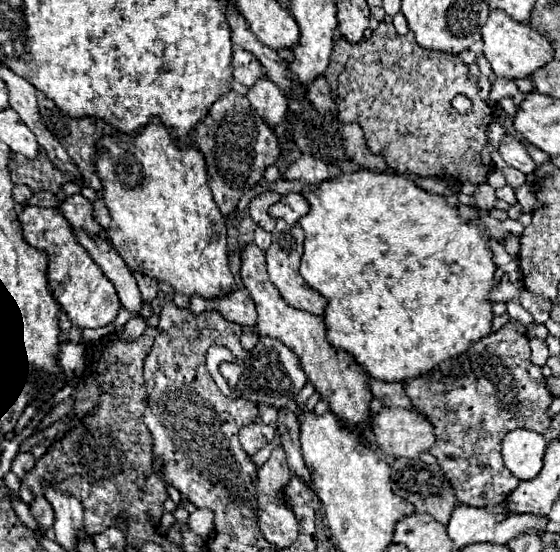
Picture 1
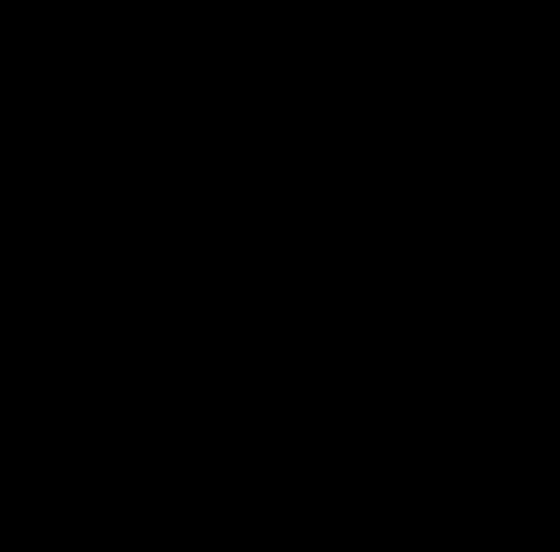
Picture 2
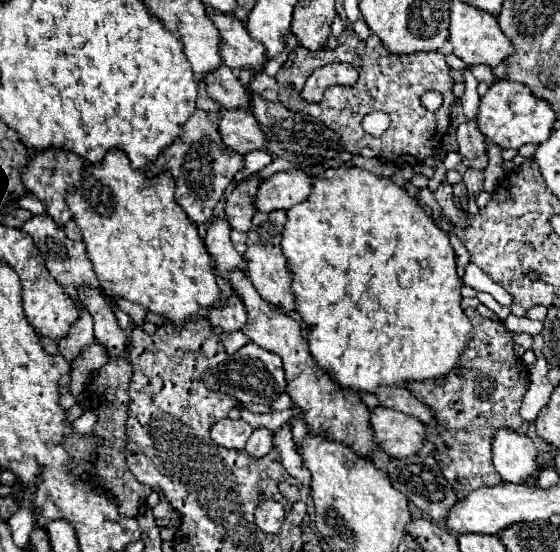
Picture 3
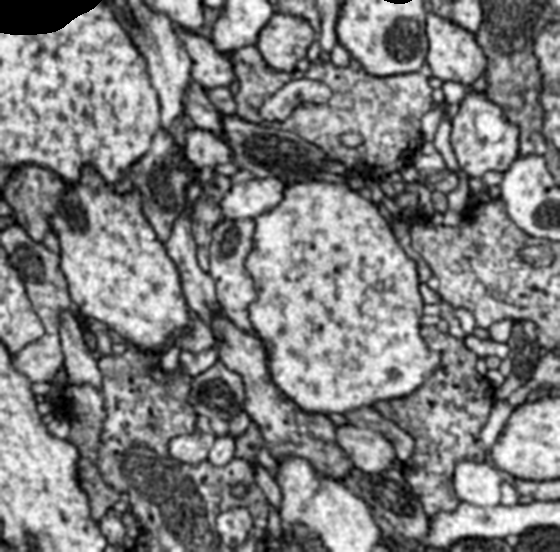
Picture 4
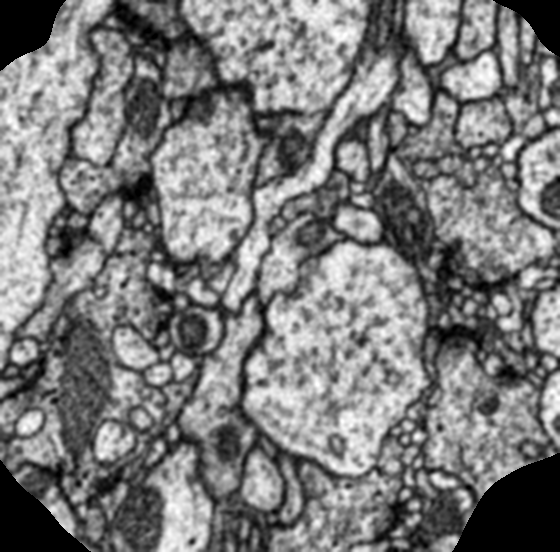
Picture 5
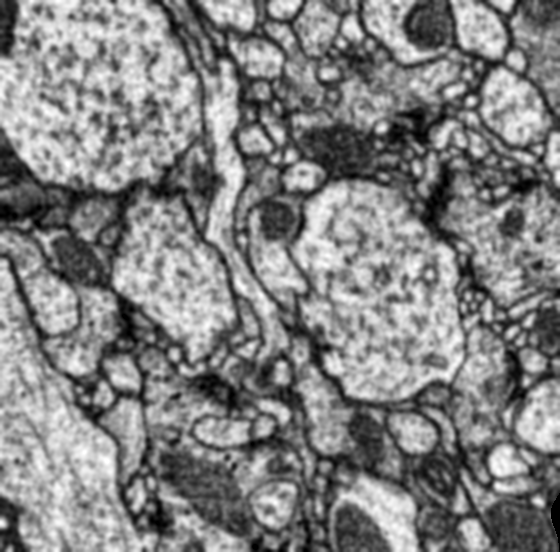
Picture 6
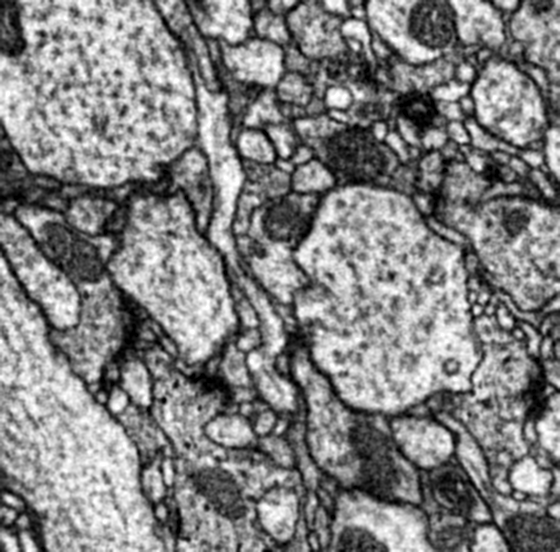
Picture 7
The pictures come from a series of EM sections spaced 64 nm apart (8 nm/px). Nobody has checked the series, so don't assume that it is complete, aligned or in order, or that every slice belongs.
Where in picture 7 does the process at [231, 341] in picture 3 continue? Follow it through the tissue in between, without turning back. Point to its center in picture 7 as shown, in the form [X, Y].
[249, 340]

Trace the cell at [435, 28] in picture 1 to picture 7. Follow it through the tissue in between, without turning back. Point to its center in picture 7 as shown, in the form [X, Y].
[407, 8]

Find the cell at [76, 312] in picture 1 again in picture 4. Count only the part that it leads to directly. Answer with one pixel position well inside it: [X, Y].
[13, 319]

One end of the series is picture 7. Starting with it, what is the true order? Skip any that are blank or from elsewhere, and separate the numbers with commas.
7, 6, 5, 4, 3, 1

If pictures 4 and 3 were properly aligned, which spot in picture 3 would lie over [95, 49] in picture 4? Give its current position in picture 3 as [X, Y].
[126, 42]

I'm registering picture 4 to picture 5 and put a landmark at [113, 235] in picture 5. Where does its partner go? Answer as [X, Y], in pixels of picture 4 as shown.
[97, 379]

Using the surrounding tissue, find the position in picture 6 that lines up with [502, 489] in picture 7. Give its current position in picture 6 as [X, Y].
[486, 480]

